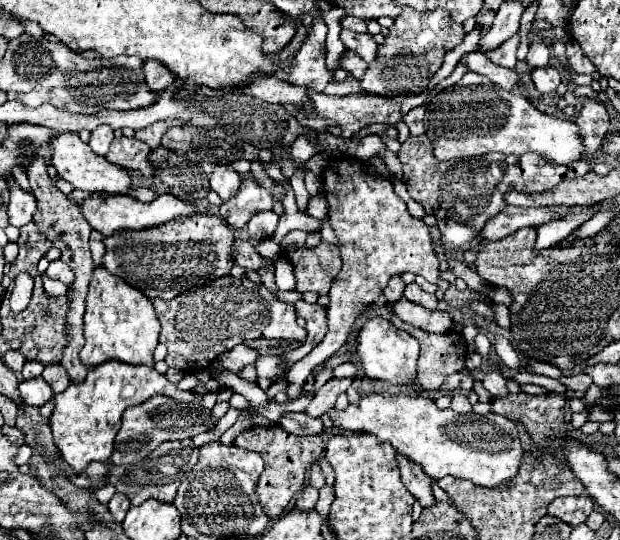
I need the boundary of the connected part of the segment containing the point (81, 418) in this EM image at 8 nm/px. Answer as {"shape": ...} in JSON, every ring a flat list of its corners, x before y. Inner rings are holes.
{"shape":[[108,360,94,368,88,368,88,376,80,384,70,384,66,392,60,392,54,396,56,408,50,416,50,428,54,434,54,444,58,446,62,458,74,468,74,472,82,472,88,462,108,462,112,454,114,436,120,430,120,418,126,408,138,406,144,400,152,396,168,396,178,402,197,402,207,410,214,407,214,400,204,398,208,394,194,394,191,391,184,391,175,384,170,384,162,374,158,374,152,366,140,364,124,364,120,360]]}

